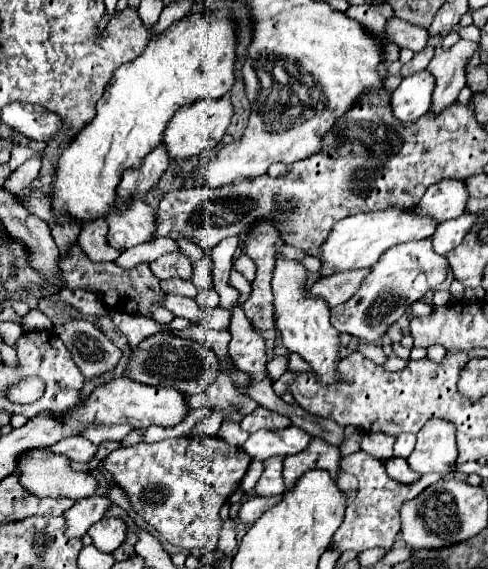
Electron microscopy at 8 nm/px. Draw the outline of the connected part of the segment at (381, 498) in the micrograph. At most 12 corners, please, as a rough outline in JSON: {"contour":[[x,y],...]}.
{"contour":[[365,452],[341,468],[359,480],[333,536],[337,552],[391,548],[401,506],[443,478],[391,482]]}

